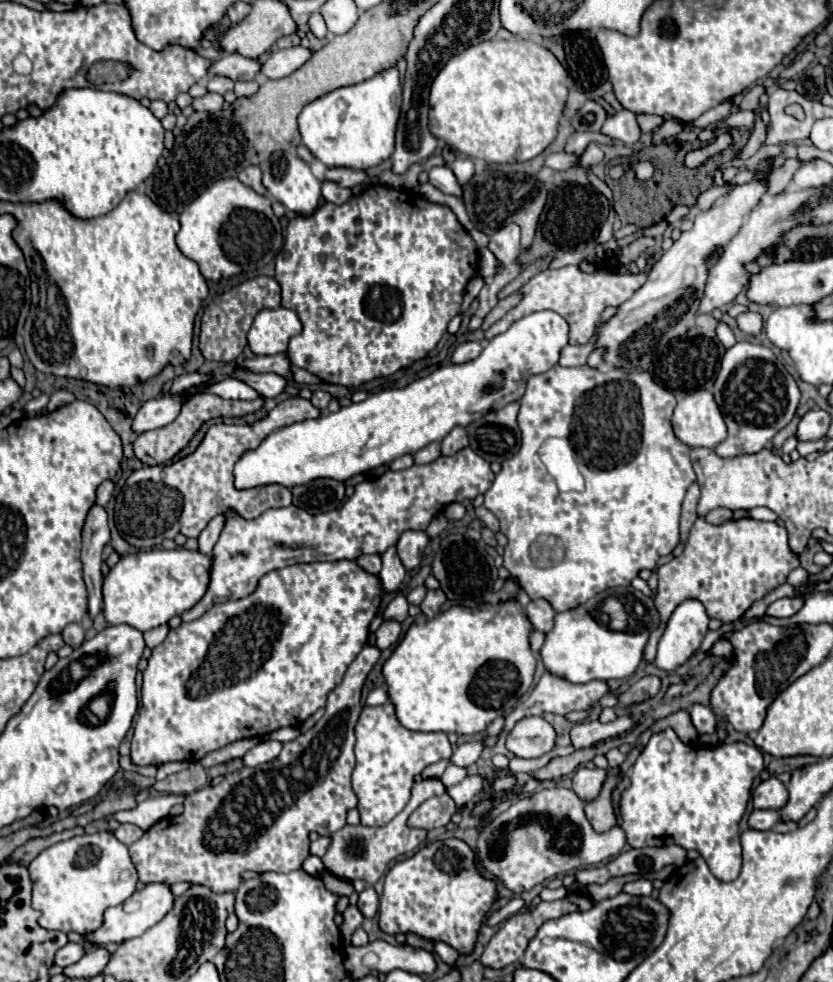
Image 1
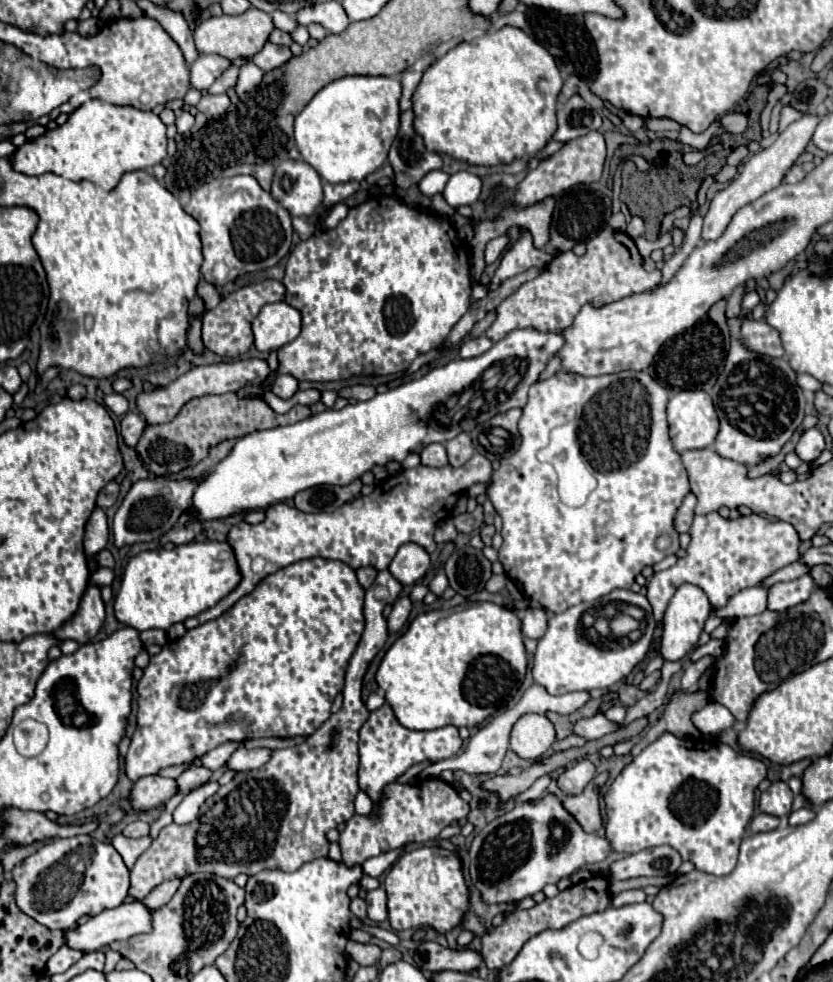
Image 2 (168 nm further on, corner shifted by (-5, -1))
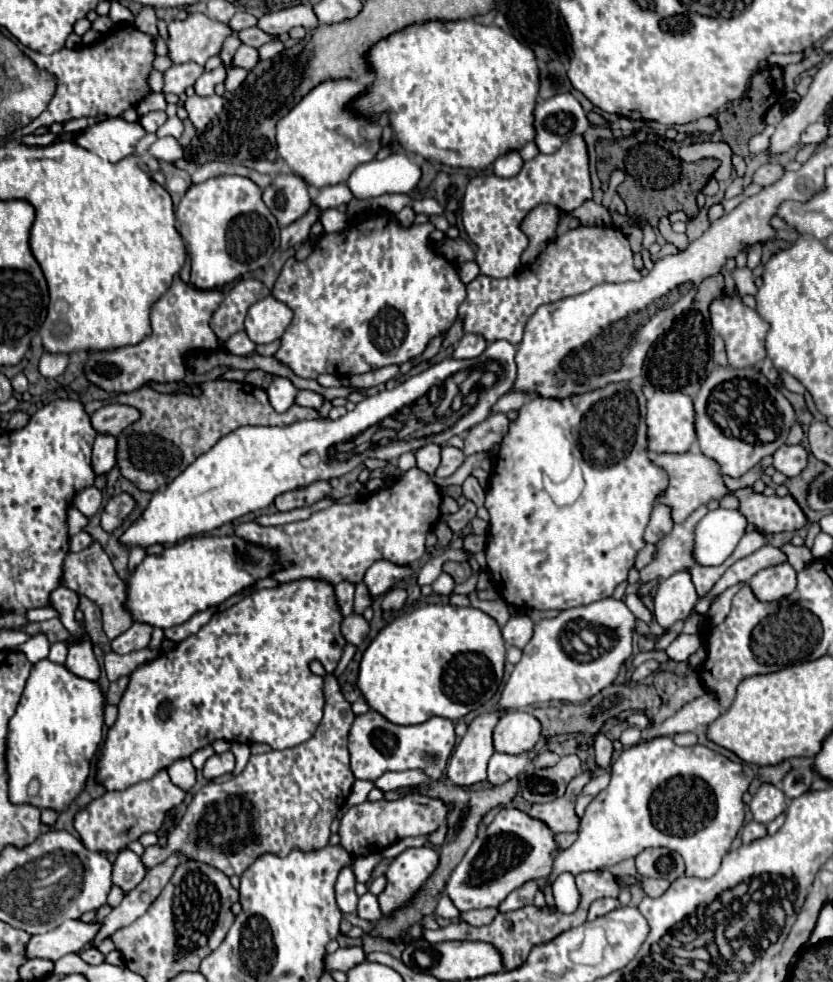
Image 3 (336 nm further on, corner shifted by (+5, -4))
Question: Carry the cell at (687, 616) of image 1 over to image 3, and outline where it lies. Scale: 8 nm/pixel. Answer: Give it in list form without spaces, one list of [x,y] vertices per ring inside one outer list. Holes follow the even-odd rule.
[[[679,570],[673,576],[659,582],[655,592],[655,620],[663,628],[671,628],[677,620],[685,620],[697,602],[697,590],[687,570]]]

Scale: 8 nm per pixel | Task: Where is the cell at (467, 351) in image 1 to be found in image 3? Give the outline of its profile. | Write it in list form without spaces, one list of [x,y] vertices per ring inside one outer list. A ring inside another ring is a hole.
[[[463,334],[459,344],[455,346],[455,358],[477,358],[487,348],[487,340],[481,334]]]

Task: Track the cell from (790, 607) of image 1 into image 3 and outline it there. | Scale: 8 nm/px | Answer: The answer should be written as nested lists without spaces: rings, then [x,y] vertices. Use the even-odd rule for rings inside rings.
[[[789,562],[763,568],[749,580],[751,590],[763,602],[785,598],[787,594],[791,594],[791,590],[795,590],[795,584],[795,570]]]

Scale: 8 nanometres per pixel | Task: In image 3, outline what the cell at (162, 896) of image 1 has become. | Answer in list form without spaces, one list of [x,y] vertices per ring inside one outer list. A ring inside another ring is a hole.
[[[67,920],[47,934],[31,936],[31,940],[25,946],[25,956],[55,962],[69,952],[81,952],[85,946],[89,946],[97,930],[97,922],[85,924],[81,920]]]

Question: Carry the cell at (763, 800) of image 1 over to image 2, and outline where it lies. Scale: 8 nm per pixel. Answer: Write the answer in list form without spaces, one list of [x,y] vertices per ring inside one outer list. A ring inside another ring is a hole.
[[[775,781],[767,791],[759,797],[759,809],[769,815],[785,817],[791,811],[793,803],[793,791],[789,791],[789,785],[783,781]]]

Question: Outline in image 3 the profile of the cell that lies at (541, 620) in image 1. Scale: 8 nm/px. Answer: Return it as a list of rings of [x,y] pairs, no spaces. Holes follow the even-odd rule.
[[[515,614],[509,618],[509,622],[501,628],[503,640],[507,646],[515,646],[515,648],[523,648],[531,634],[533,634],[533,622],[527,614]]]

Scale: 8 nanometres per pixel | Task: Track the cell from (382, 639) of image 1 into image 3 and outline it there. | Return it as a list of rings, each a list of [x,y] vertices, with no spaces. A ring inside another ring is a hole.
[[[391,588],[383,596],[381,606],[383,606],[383,610],[399,610],[399,608],[403,608],[405,600],[407,600],[407,592],[403,588]]]

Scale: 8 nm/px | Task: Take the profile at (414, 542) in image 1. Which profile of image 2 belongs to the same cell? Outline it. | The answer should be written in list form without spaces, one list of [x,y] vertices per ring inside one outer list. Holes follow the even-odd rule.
[[[405,543],[389,565],[391,575],[399,579],[403,585],[417,583],[419,579],[423,579],[427,569],[429,569],[429,553],[417,543]]]

